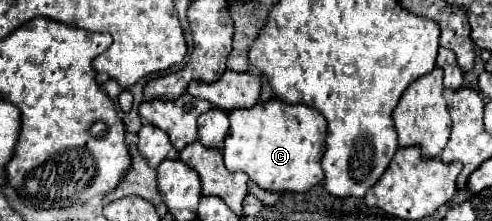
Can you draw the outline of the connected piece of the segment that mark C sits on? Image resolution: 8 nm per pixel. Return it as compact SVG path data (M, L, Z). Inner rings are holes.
M272 99L256 103L250 109L232 111L228 113L228 119L230 129L222 147L228 171L242 171L258 187L276 193L302 193L322 183L324 173L320 159L324 155L324 135L328 123L318 111L306 105L290 105L280 99Z

